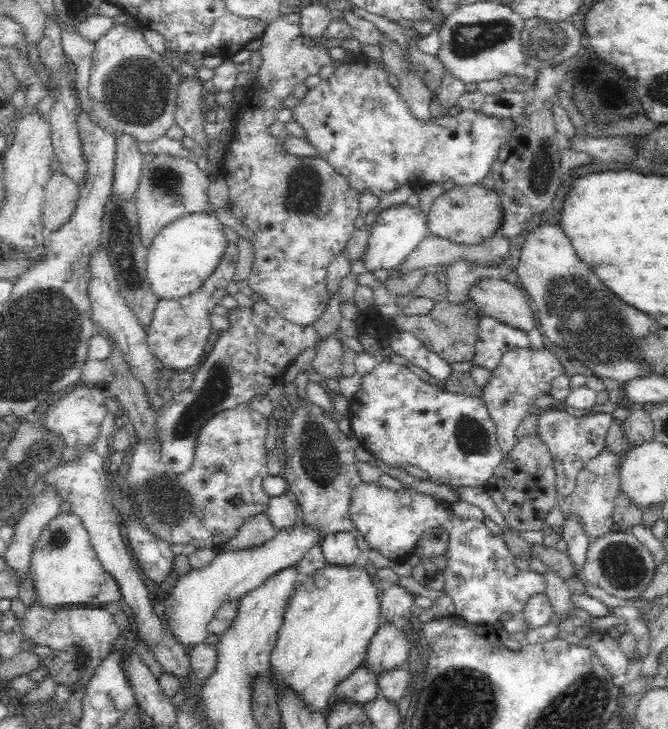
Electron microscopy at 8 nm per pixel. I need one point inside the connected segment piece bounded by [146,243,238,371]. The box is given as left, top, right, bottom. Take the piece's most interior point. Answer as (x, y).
(179, 329)

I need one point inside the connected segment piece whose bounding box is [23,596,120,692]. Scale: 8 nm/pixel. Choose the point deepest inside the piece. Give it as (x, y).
(81, 636)

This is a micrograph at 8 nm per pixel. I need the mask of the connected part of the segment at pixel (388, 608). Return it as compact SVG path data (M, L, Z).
M392 583L382 592L380 596L380 610L382 622L396 622L403 624L407 621L406 610L410 610L415 604L416 594L400 585Z

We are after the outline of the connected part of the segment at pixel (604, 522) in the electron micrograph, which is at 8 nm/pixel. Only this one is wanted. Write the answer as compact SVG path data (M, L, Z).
M606 444L600 454L591 458L577 474L574 492L566 498L559 498L558 505L564 511L564 516L576 515L576 517L580 517L580 521L582 521L582 525L584 525L591 540L611 531L610 526L613 523L616 492L621 486L618 473L620 459L621 455L612 453Z

